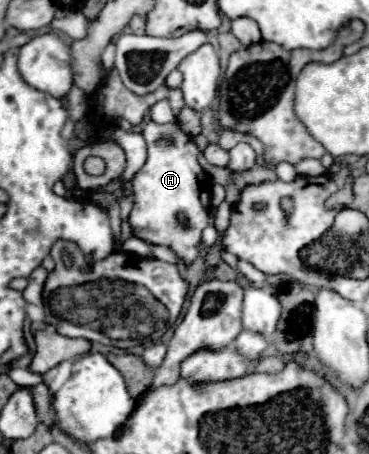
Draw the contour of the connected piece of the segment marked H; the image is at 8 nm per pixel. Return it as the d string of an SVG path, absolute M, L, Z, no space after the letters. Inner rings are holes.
M150 121L144 131L148 141L148 159L144 167L132 177L134 185L134 207L130 213L130 225L138 239L152 241L156 245L168 245L184 261L194 261L200 253L200 233L210 219L210 179L198 163L200 149L194 139L186 135L178 123L158 125ZM162 137L168 137L172 145L166 145ZM178 213L190 219L192 227L182 229Z

